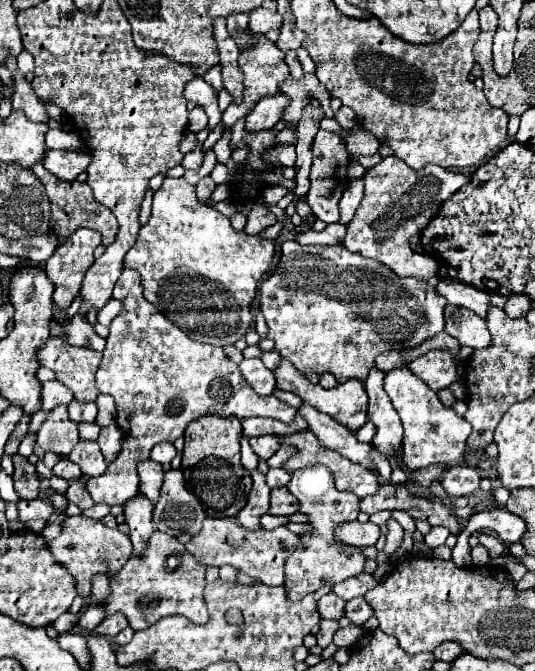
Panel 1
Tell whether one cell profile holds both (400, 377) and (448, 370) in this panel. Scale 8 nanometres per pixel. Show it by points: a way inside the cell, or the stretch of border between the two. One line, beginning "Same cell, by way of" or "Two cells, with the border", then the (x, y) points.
Two cells, with the border (409, 365), (410, 371), (413, 371), (414, 375), (417, 375), (418, 379), (422, 380), (422, 383), (426, 383), (426, 387), (436, 392)

